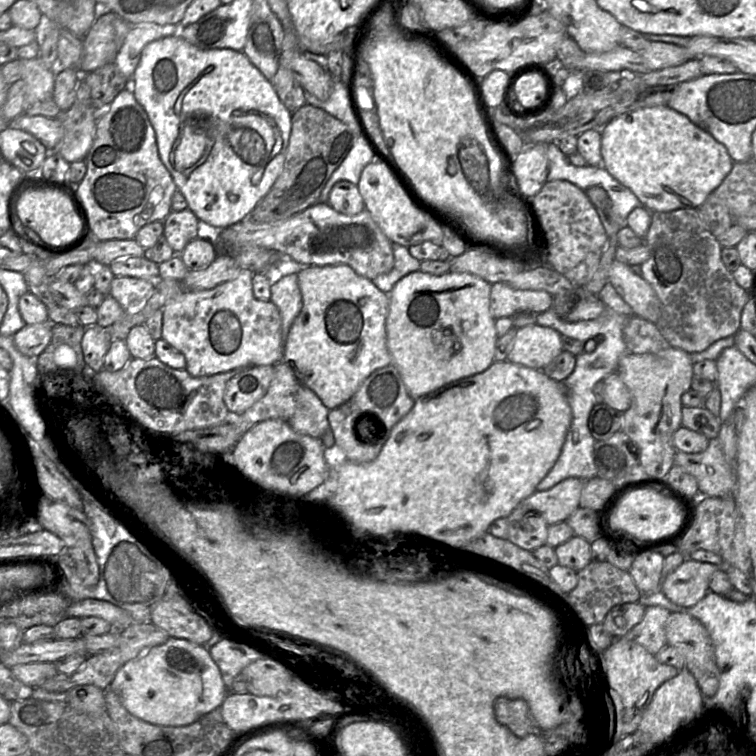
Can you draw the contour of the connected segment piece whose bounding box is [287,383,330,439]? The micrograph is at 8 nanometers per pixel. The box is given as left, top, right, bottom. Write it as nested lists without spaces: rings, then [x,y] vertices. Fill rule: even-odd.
[[[300,383],[298,407],[287,423],[298,433],[321,439],[329,428],[329,411],[311,389]]]

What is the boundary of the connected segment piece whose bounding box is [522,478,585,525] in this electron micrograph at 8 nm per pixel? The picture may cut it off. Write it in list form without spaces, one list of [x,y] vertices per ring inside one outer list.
[[[567,478],[546,491],[535,491],[522,503],[539,512],[548,525],[565,522],[579,508],[585,481]]]

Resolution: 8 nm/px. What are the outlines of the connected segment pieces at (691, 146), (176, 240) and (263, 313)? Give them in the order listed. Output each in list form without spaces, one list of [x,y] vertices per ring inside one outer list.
[[[667,105],[639,108],[618,115],[601,128],[601,134],[602,166],[621,184],[629,188],[650,212],[669,212],[683,208],[698,208],[704,203],[708,195],[722,183],[732,170],[734,164],[734,161],[722,143],[718,142],[710,133],[694,124],[686,115]]]
[[[190,209],[171,211],[163,221],[163,236],[175,254],[180,254],[193,239],[206,232],[200,220]]]
[[[241,269],[232,280],[208,290],[186,290],[163,306],[161,338],[184,355],[185,369],[191,376],[210,376],[236,367],[275,365],[283,360],[282,320],[279,310],[272,301],[262,301],[254,296],[253,274],[249,269]]]

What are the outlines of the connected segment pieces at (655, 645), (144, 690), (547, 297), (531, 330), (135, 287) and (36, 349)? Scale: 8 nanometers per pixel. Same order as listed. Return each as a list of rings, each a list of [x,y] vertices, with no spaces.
[[[646,606],[643,619],[623,637],[655,655],[667,645],[666,622],[671,612],[661,606]]]
[[[170,637],[166,642],[160,645],[156,645],[146,650],[144,653],[139,654],[134,659],[131,659],[127,663],[125,663],[116,673],[114,679],[109,685],[109,689],[114,691],[121,700],[122,705],[134,716],[160,726],[184,726],[191,724],[204,715],[208,714],[212,710],[217,707],[221,707],[225,697],[228,694],[228,689],[224,684],[223,678],[221,676],[221,672],[217,664],[212,659],[210,652],[203,646],[199,644],[195,644],[189,640],[182,638],[174,638]]]
[[[507,282],[491,284],[490,312],[494,319],[515,317],[519,313],[539,314],[553,305],[553,296],[544,290],[520,290]]]
[[[532,324],[517,329],[507,360],[542,370],[563,351],[562,335],[553,328]]]
[[[115,276],[111,282],[109,295],[112,296],[125,314],[134,314],[143,309],[155,289],[155,281]]]
[[[47,320],[43,323],[28,324],[13,335],[14,344],[19,352],[31,358],[37,358],[48,346],[52,336],[53,324]]]

